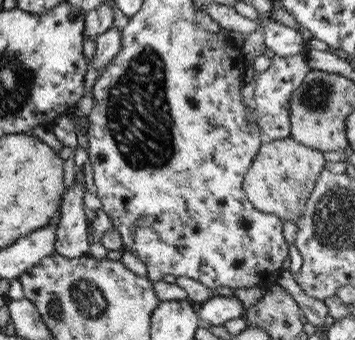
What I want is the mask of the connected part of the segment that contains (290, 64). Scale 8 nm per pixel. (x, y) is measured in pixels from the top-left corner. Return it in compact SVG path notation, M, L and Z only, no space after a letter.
M299 52L289 57L273 55L269 67L261 73L255 73L251 109L253 116L255 116L253 122L257 122L253 125L262 135L263 141L272 141L290 136L289 98L293 90L301 84L309 72L310 68L305 61L305 56L303 52Z

